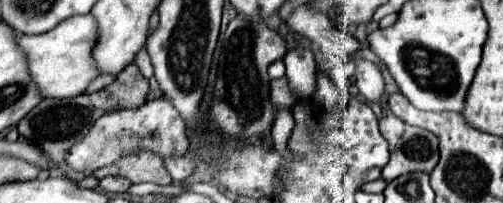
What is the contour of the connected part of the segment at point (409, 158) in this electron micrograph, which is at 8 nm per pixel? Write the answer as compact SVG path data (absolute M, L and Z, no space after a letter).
M388 115L380 121L380 131L384 139L390 143L390 161L382 169L382 177L386 181L394 181L396 177L406 175L406 173L432 173L432 169L436 167L440 159L438 137L434 133L420 127L412 127L394 115Z

